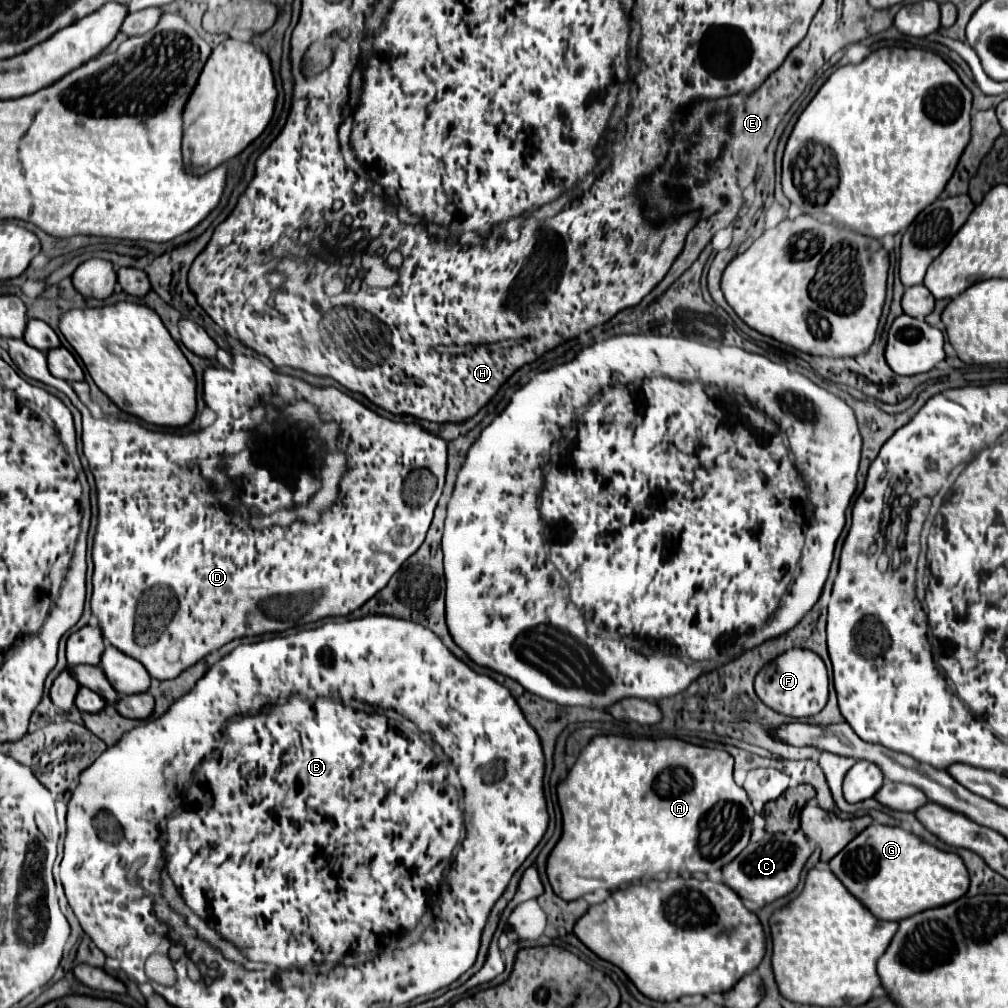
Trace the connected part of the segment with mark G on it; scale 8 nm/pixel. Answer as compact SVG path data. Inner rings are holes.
M872 824L858 834L830 862L830 870L844 888L878 918L898 922L934 906L950 904L968 892L968 872L958 854L942 852L912 832Z

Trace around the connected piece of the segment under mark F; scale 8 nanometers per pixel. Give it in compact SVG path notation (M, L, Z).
M790 648L776 656L770 664L766 664L754 682L754 690L764 704L784 716L792 718L808 718L818 714L828 700L828 674L822 658L812 650Z

